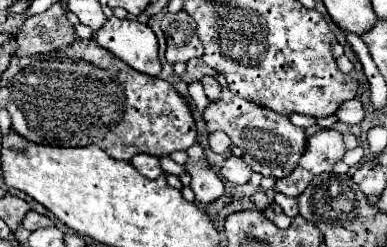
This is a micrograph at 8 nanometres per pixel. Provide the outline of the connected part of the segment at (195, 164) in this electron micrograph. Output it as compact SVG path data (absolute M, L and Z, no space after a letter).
M196 143L186 151L188 159L184 163L186 173L192 177L190 187L198 203L214 203L224 195L224 183L218 173L210 167L202 147Z

